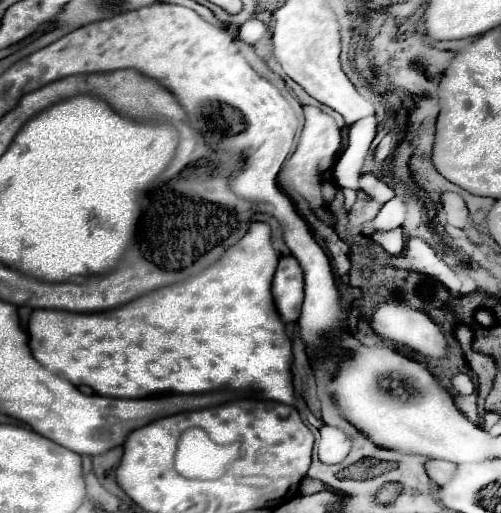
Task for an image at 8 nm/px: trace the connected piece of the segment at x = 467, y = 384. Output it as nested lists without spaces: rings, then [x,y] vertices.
[[[460,373],[460,375],[452,377],[452,387],[454,387],[454,391],[456,391],[456,393],[460,393],[460,395],[470,395],[470,393],[472,393],[472,389],[474,389],[474,385],[472,385],[470,377],[468,377],[468,375],[464,375],[464,373]]]

